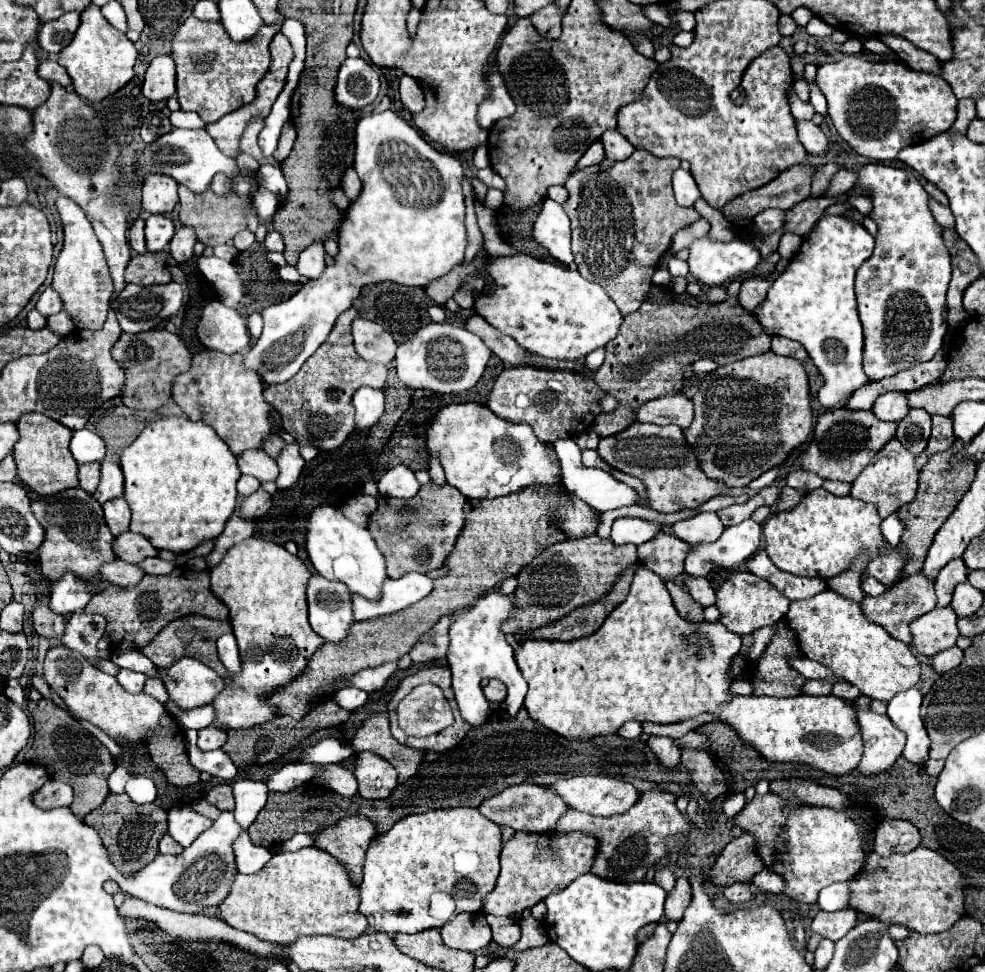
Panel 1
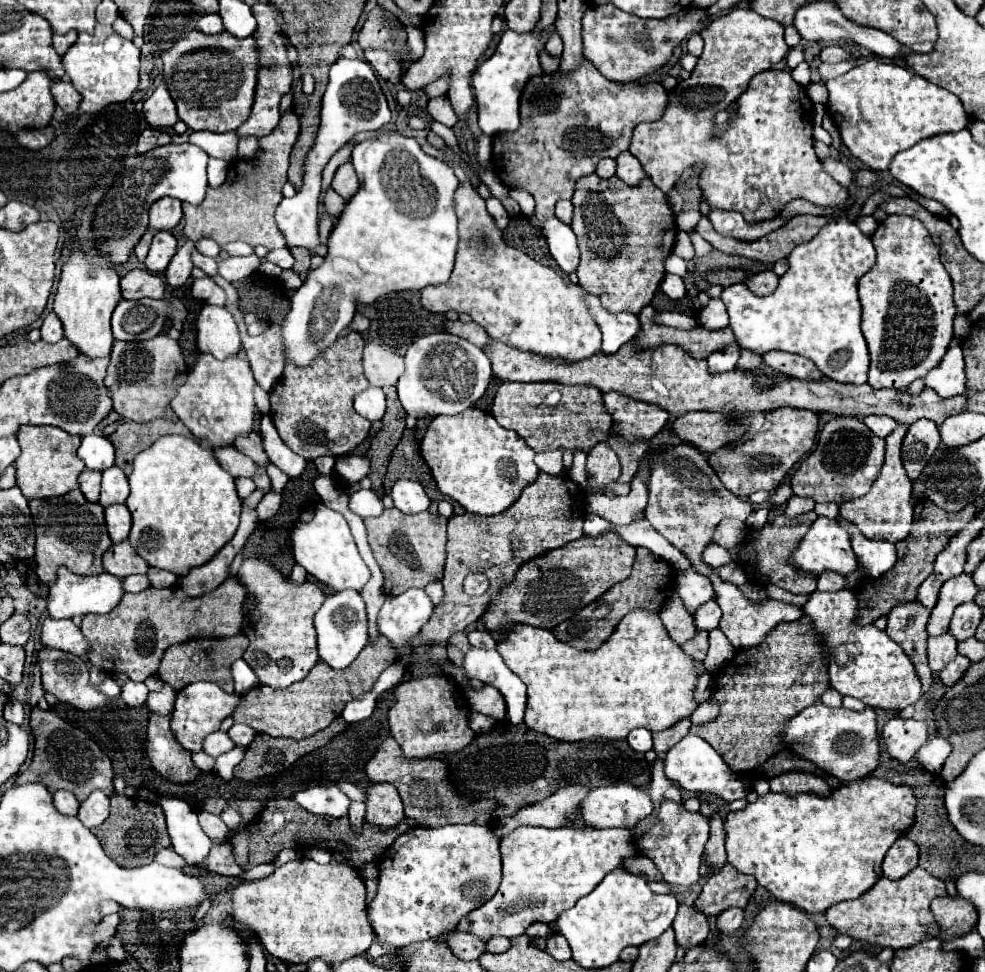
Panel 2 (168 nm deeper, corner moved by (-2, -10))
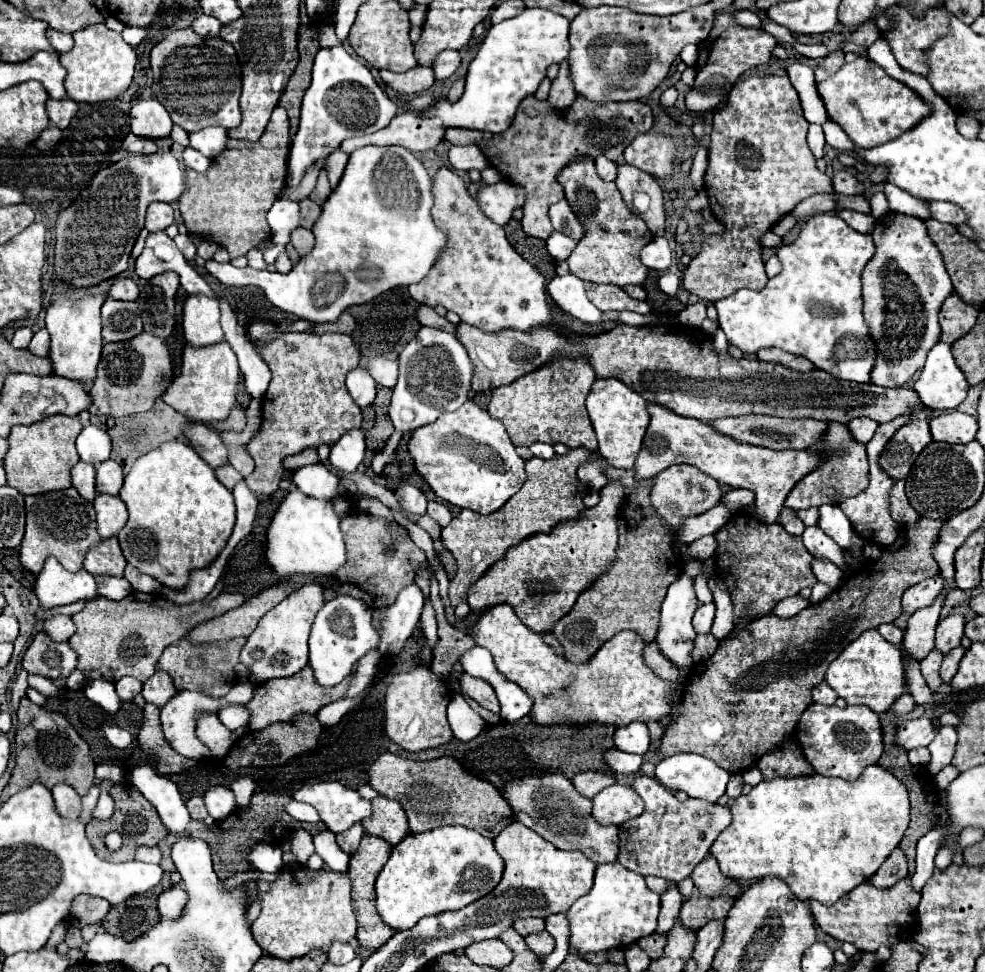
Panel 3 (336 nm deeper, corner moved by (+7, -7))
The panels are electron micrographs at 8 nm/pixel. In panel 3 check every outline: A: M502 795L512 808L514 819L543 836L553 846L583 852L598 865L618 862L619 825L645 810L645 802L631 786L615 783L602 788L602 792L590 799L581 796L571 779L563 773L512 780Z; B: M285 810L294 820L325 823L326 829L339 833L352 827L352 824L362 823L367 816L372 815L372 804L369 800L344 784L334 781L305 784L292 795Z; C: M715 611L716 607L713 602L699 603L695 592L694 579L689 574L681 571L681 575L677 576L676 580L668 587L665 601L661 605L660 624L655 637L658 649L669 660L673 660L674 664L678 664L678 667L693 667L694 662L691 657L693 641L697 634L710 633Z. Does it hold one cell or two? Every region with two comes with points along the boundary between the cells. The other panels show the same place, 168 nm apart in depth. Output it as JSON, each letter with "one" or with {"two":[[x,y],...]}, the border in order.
{"A":{"two":[[591,799],[590,814],[599,823],[605,825],[613,824],[617,827]]},"B":{"two":[[291,798],[308,803],[318,813],[322,821]]},"C":{"two":[[700,604],[694,610],[691,619],[691,625],[696,634]]}}

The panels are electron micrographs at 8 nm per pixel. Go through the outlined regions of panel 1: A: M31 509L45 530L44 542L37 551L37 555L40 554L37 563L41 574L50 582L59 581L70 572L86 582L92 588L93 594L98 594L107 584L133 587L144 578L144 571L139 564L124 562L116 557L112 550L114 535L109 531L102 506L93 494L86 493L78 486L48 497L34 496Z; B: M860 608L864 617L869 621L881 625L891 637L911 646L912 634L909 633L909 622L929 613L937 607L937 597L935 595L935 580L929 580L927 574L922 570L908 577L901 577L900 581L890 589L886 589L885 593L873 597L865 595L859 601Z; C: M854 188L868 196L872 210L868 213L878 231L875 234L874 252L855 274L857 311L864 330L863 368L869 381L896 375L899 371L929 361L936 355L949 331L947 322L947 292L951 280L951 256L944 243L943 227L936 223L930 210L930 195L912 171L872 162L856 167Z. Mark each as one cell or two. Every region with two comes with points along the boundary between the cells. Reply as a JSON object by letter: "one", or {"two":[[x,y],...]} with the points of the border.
{"A":{"two":[[117,558],[106,562],[99,569],[100,577],[107,583]]},"B":"one","C":"one"}

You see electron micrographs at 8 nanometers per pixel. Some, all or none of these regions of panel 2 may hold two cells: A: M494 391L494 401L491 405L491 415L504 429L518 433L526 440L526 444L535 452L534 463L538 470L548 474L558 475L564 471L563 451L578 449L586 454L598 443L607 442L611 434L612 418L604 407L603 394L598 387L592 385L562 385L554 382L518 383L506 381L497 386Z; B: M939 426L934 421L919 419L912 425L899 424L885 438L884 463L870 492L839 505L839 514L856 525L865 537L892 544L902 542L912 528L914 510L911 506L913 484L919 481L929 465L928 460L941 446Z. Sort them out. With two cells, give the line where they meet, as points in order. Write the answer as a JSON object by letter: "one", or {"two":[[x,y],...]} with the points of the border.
{"A":{"two":[[564,450],[560,448],[535,452]]},"B":{"two":[[909,426],[901,442],[900,460],[905,474],[912,484]]}}

